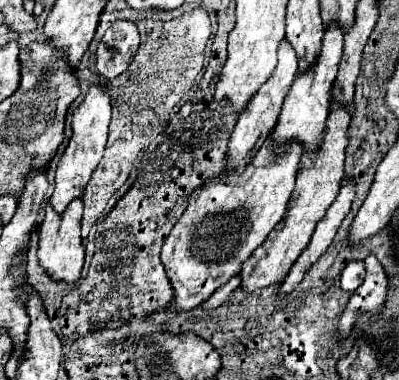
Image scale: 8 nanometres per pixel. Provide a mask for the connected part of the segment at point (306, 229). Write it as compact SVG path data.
M331 103L331 111L327 117L327 127L323 129L323 143L319 143L319 151L305 151L301 157L301 167L297 171L297 183L291 193L287 215L271 231L267 243L243 263L241 271L241 287L247 293L253 293L259 287L267 287L271 283L281 283L291 265L297 261L301 251L309 245L309 239L315 231L315 225L325 215L327 207L335 201L335 195L341 189L343 179L343 161L345 161L345 147L347 147L347 127L349 127L349 111L347 107L335 107Z

